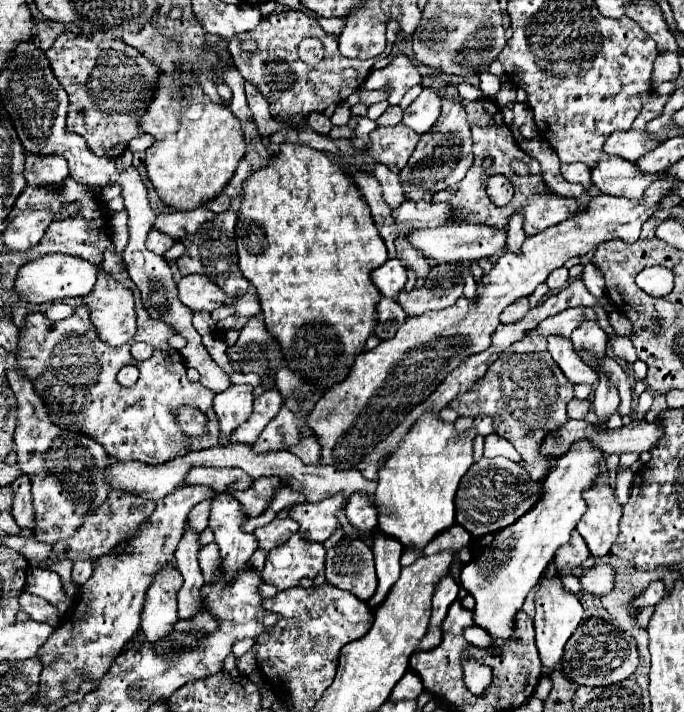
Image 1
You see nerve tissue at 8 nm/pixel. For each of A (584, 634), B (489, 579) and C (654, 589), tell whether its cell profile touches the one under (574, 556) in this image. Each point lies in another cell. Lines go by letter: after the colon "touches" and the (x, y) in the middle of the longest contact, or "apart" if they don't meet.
A: apart
B: touches (563, 544)
C: apart

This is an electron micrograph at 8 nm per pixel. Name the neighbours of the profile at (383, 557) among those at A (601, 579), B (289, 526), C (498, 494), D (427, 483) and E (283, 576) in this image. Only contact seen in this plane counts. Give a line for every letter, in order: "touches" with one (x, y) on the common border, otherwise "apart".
A: apart
B: apart
C: apart
D: touches (394, 540)
E: apart

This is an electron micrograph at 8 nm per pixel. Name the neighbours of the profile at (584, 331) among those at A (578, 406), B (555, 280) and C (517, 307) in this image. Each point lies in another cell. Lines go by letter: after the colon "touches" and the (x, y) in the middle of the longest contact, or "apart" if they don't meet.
A: apart
B: apart
C: apart

